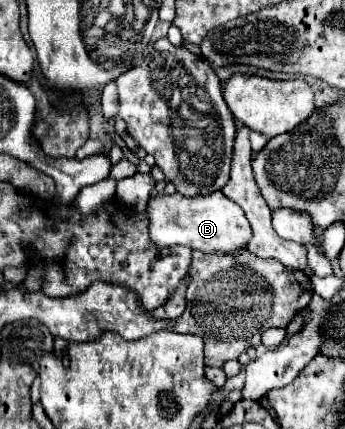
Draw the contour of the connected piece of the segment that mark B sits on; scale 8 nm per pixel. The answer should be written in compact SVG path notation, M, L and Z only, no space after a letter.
M221 191L219 193L209 193L207 197L183 197L179 193L165 195L165 199L151 199L147 205L147 217L149 217L149 235L151 241L157 247L173 247L173 245L183 245L191 247L197 251L203 251L207 255L233 255L237 251L247 249L247 241L251 239L251 225L243 213L243 209L229 201Z

